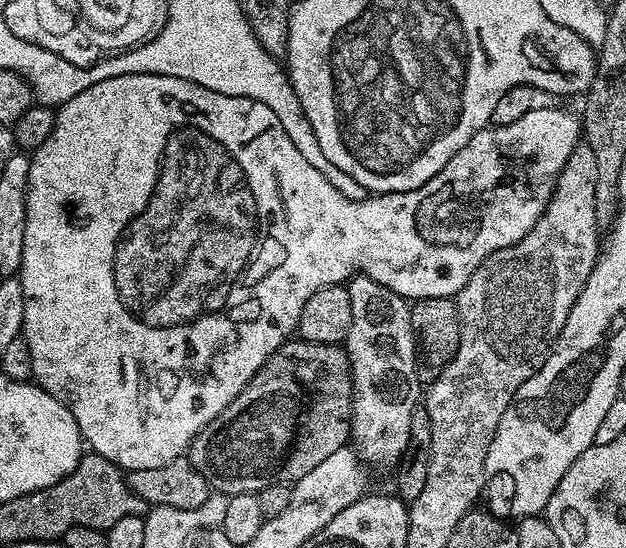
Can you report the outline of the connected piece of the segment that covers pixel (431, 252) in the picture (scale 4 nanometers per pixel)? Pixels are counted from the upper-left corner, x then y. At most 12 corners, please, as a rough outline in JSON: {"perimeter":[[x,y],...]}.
{"perimeter":[[155,73],[29,161],[33,380],[182,459],[354,274],[456,297],[583,124],[348,200],[263,102]]}

